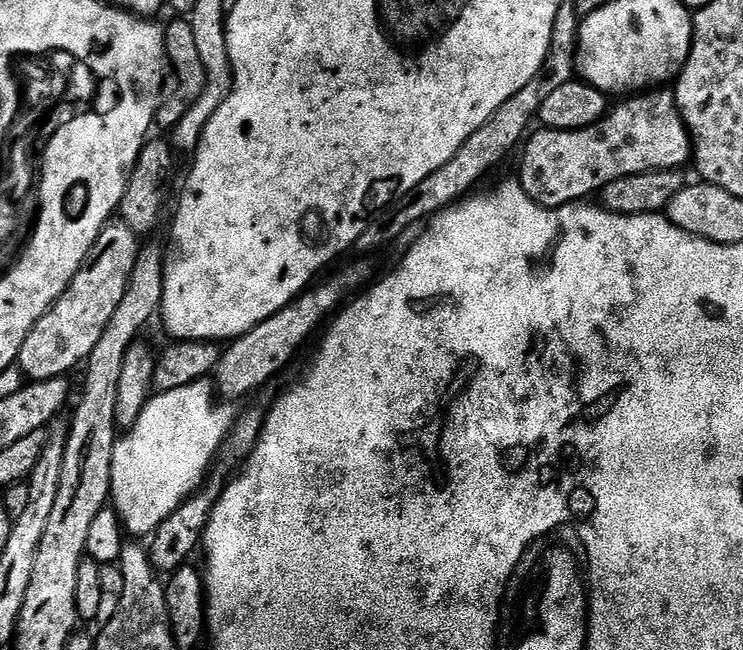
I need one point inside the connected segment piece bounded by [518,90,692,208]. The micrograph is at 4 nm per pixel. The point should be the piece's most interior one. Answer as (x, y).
(646, 134)

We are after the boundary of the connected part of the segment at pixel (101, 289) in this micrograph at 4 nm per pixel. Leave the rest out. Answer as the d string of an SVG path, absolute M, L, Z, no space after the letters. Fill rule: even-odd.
M109 222L101 230L68 289L46 314L42 314L42 318L38 318L30 334L26 334L26 342L22 342L18 367L29 381L67 377L68 372L74 371L76 367L79 369L87 361L88 355L98 343L98 338L102 338L106 322L110 322L114 310L118 310L122 294L126 294L130 270L134 270L134 262L141 247L141 241L134 234L134 230L130 230L130 226Z

